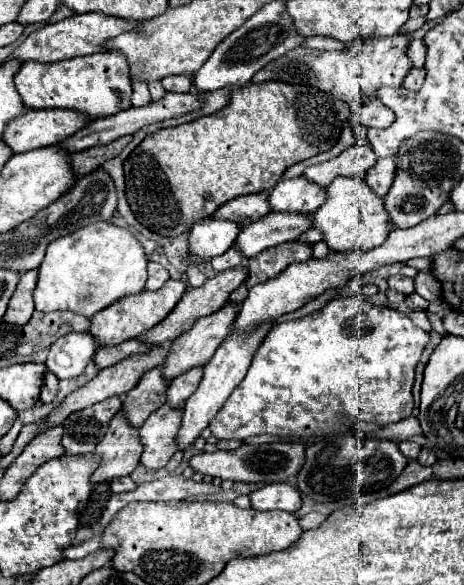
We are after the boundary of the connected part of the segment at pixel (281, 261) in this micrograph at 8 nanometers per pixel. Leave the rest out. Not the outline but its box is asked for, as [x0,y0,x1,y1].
[229,242,313,306]

